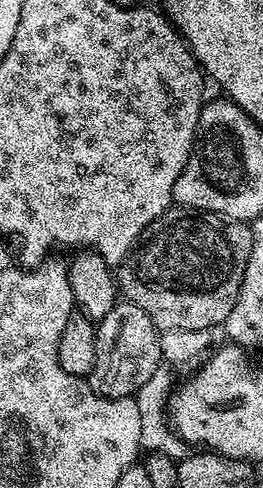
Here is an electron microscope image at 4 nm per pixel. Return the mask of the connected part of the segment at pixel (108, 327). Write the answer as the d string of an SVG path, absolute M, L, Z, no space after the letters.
M118 302L95 327L96 361L90 377L92 391L111 400L135 397L146 378L162 366L161 333L154 322L150 322L150 314L146 314L146 310L127 302Z

